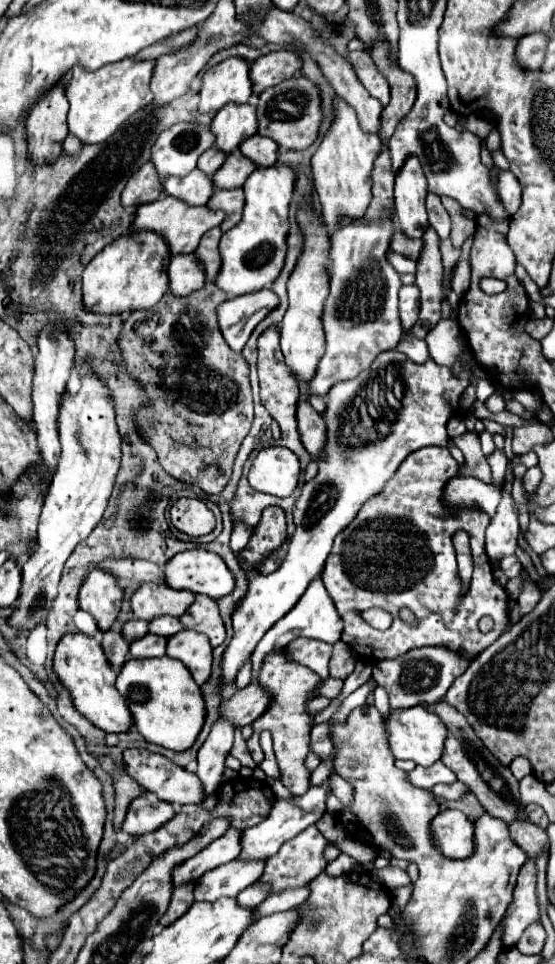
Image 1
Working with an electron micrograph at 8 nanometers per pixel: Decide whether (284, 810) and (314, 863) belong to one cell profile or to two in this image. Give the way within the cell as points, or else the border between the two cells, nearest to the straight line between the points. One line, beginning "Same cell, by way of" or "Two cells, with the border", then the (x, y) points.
Two cells, with the border (266, 862), (267, 859), (270, 859), (279, 851), (285, 841), (294, 839), (301, 831), (315, 824)

